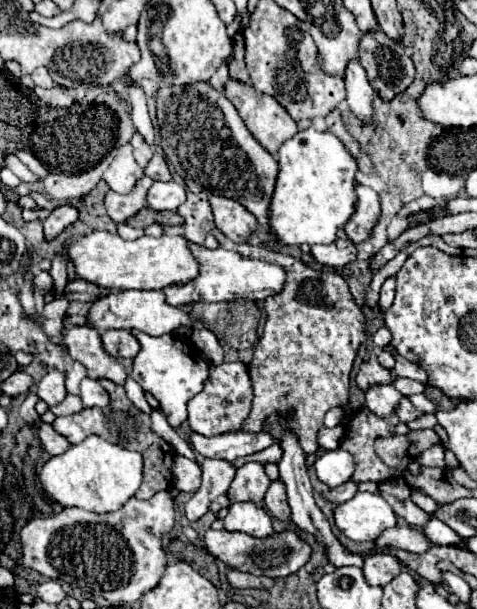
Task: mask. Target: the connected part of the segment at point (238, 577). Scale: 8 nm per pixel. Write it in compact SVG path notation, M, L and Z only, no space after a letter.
M227 570L227 582L233 588L263 588L263 586L273 586L273 580L263 576L253 576L253 574L245 574L239 570Z

